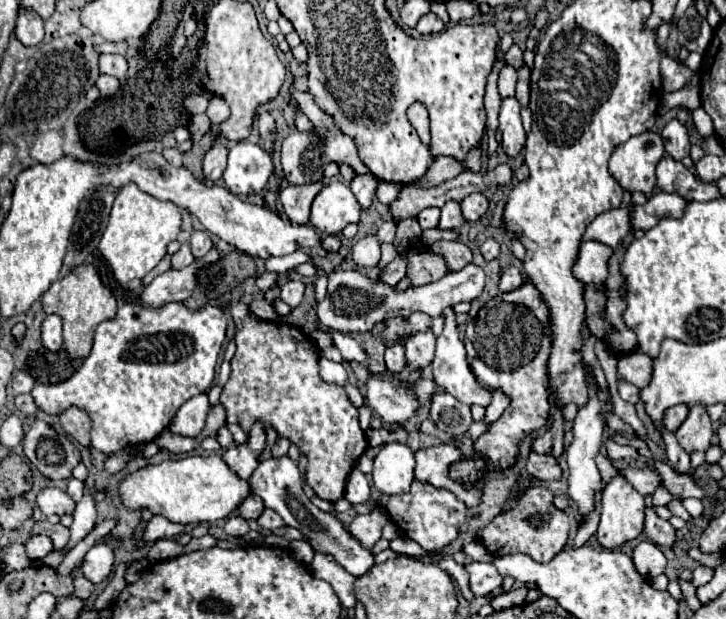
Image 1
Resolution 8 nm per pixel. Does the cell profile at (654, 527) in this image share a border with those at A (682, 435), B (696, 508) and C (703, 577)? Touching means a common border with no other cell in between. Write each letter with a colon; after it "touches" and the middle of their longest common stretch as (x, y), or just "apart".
A: apart
B: apart
C: apart

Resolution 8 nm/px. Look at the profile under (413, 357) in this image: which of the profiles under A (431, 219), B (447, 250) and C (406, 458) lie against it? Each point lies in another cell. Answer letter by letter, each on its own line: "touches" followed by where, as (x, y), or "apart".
A: apart
B: apart
C: apart

